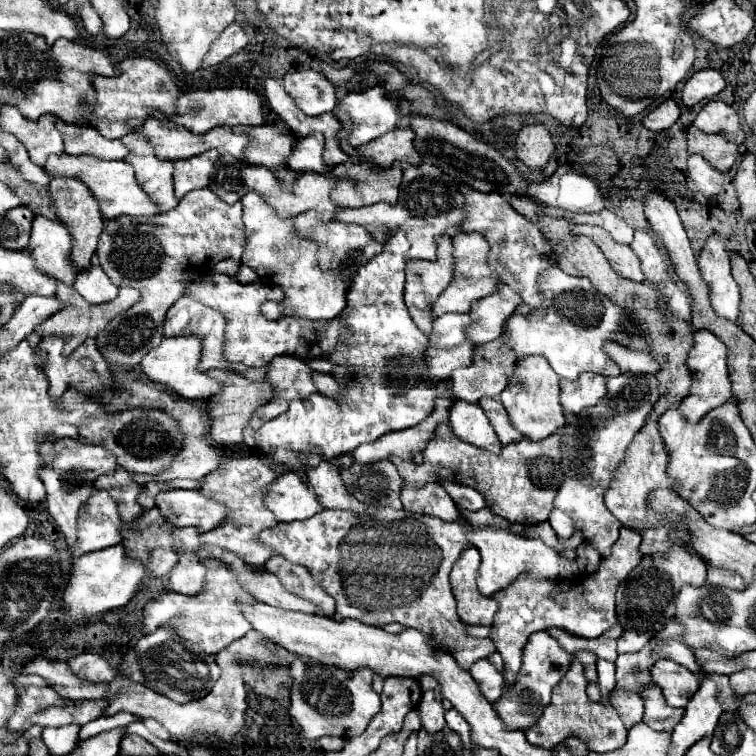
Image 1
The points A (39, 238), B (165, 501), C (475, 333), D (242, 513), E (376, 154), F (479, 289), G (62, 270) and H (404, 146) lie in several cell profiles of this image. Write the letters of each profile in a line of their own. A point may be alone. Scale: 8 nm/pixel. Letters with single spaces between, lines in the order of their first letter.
A G
B
C
D
E H
F

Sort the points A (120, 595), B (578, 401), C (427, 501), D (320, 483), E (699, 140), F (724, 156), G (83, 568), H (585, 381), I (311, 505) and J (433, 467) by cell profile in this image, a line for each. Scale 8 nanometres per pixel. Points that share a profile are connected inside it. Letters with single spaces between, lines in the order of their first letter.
A G
B H
C
D
E F
I
J

